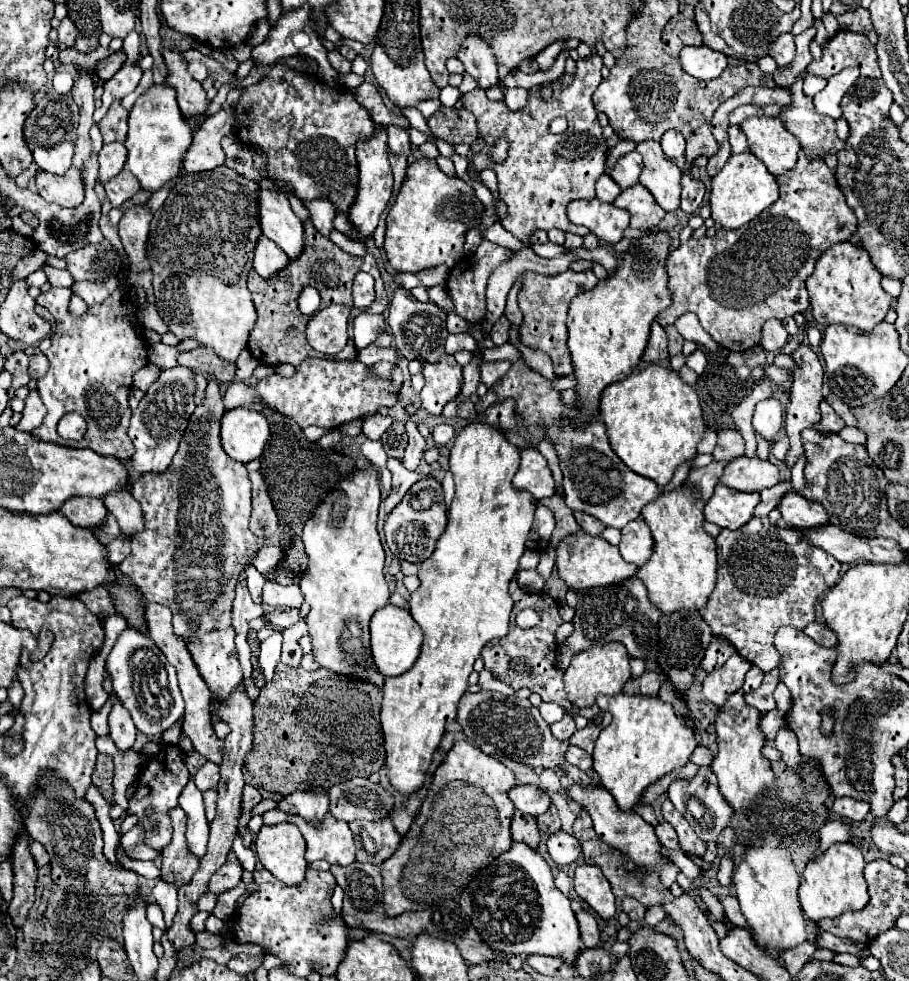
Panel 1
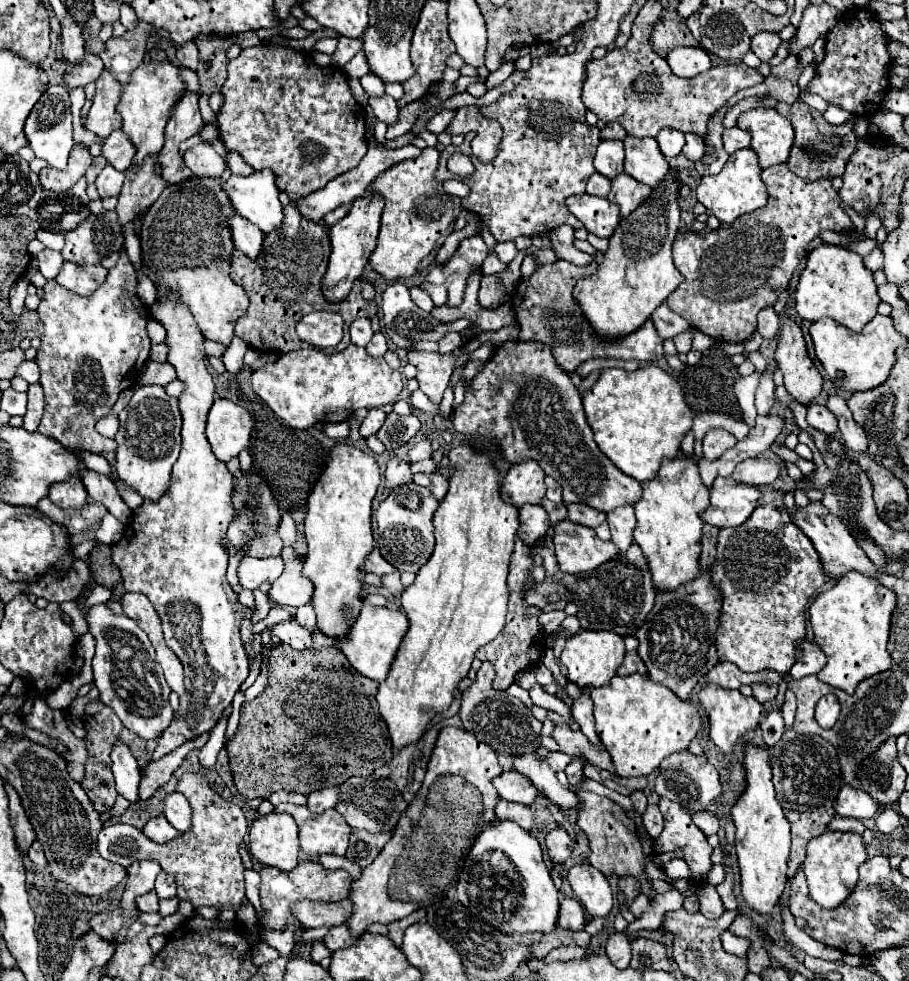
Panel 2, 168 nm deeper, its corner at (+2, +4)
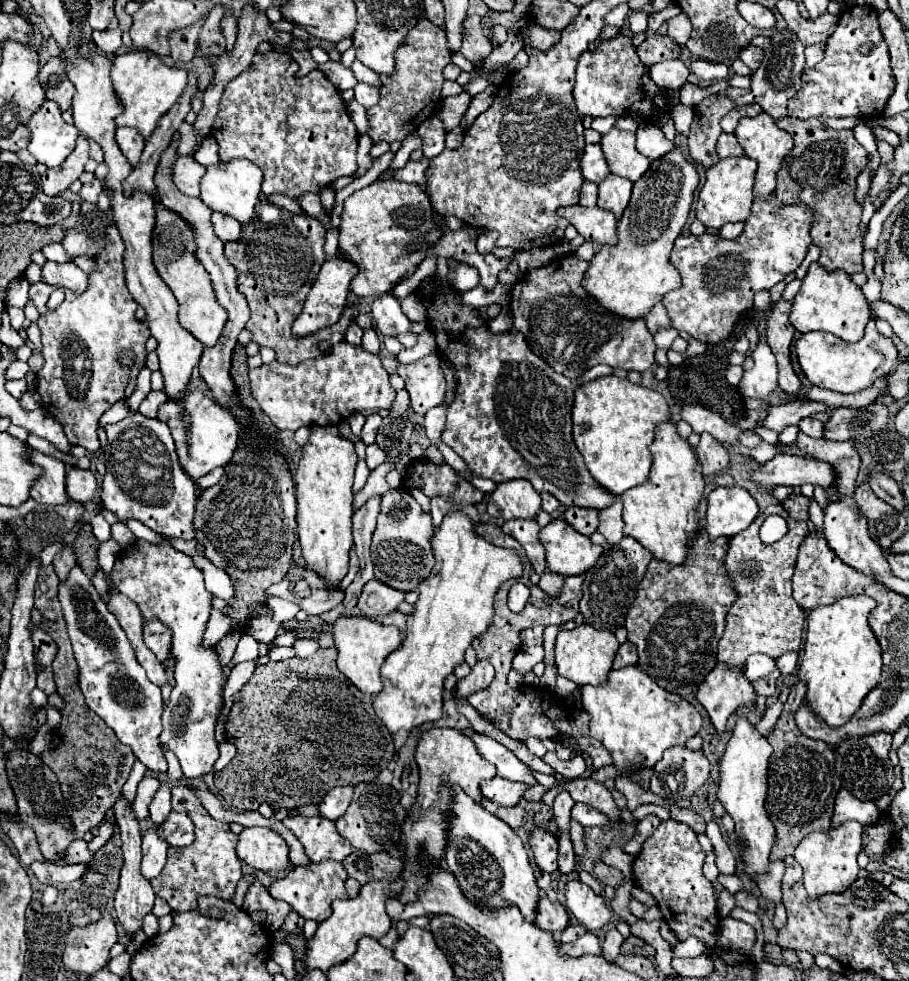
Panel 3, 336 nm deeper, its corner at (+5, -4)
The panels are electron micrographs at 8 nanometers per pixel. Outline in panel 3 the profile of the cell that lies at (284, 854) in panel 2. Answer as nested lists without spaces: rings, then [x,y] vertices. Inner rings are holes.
[[[244,828],[236,844],[238,858],[256,872],[286,872],[290,868],[288,846],[268,828]]]

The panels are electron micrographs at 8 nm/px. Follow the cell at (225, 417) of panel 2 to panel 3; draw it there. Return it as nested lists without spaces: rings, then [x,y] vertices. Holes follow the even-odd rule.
[[[186,390],[180,400],[166,400],[158,408],[160,422],[166,422],[170,426],[170,432],[174,436],[178,462],[184,470],[184,474],[192,480],[208,474],[210,470],[224,466],[224,462],[230,462],[230,454],[236,450],[238,442],[238,422],[234,416],[226,410],[222,410],[212,398],[202,394],[200,390]]]

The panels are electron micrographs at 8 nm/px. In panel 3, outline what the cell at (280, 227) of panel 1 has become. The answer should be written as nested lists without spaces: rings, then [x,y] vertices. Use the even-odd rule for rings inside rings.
[[[238,158],[232,162],[220,162],[218,166],[208,166],[200,184],[200,200],[206,202],[208,208],[222,214],[230,214],[240,224],[254,218],[254,206],[258,204],[258,192],[262,186],[262,170],[254,162]]]

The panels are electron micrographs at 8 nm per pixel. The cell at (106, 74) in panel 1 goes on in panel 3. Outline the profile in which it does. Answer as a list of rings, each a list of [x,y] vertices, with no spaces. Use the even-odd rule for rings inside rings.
[[[48,58],[48,62],[38,72],[38,82],[46,92],[46,100],[52,100],[60,110],[68,110],[74,96],[74,84],[68,80],[66,70],[58,58]]]

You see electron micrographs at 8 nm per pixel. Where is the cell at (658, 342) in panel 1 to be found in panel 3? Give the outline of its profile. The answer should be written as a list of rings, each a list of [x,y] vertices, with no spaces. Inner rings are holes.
[[[576,254],[562,256],[548,266],[526,272],[510,292],[514,314],[512,330],[524,334],[530,350],[570,380],[580,378],[596,364],[644,372],[654,364],[656,344],[646,330],[644,318],[622,318],[602,308],[594,296],[582,288],[588,262]]]

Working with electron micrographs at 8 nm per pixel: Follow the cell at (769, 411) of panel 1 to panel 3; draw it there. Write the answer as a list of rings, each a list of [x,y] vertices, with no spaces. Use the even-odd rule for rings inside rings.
[[[760,336],[758,346],[752,352],[752,360],[754,360],[754,366],[744,370],[738,390],[750,398],[766,398],[778,388],[778,382],[776,382],[778,368],[776,368],[776,358],[770,346],[766,344],[764,336]]]

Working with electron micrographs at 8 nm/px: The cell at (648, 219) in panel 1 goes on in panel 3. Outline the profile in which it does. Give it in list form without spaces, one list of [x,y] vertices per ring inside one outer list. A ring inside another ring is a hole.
[[[610,174],[598,188],[600,188],[600,192],[598,192],[598,206],[604,208],[604,210],[614,212],[614,216],[620,218],[624,208],[628,206],[632,182],[622,178],[622,176]]]

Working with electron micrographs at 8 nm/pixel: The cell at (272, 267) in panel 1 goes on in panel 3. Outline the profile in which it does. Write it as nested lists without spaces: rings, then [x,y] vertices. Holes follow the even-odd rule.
[[[212,212],[212,226],[214,226],[214,232],[216,236],[222,240],[222,242],[232,242],[232,240],[238,240],[238,234],[240,234],[240,224],[226,216],[226,214],[220,214],[220,212]]]

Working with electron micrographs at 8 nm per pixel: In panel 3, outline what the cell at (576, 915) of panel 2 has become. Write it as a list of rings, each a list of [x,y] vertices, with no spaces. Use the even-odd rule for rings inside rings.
[[[546,894],[538,898],[536,920],[534,924],[542,930],[550,930],[552,934],[560,934],[568,926],[568,912],[558,902],[550,902]]]

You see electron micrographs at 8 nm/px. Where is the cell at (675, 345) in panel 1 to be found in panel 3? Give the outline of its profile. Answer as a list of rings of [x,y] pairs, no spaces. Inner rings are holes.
[[[662,304],[652,306],[652,310],[644,316],[644,320],[646,320],[646,326],[648,326],[648,330],[650,330],[652,334],[654,334],[656,330],[660,330],[660,328],[670,328],[670,320],[668,320],[666,308],[664,308]]]

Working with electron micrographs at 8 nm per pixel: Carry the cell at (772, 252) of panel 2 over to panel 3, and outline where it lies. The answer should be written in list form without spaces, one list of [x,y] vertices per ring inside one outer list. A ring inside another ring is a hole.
[[[774,196],[770,202],[758,202],[758,200],[752,202],[752,214],[744,222],[744,232],[734,240],[726,240],[722,236],[712,236],[712,234],[680,236],[674,244],[670,262],[680,272],[682,286],[678,290],[668,292],[662,298],[662,304],[668,310],[672,328],[678,332],[684,330],[692,338],[708,342],[708,344],[726,340],[732,334],[734,324],[740,318],[740,314],[752,308],[754,292],[770,290],[774,284],[784,280],[786,274],[794,272],[802,264],[810,246],[810,232],[808,232],[810,218],[812,214],[810,210],[806,210],[806,206],[798,206],[798,204],[782,206]]]

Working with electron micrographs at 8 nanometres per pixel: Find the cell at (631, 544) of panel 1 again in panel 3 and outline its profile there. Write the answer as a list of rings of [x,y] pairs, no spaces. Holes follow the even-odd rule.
[[[618,496],[610,506],[600,510],[600,524],[598,524],[598,532],[608,540],[608,544],[620,542],[622,540],[622,498]]]

